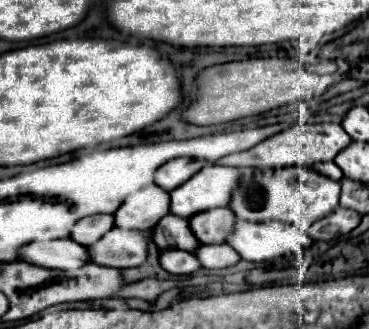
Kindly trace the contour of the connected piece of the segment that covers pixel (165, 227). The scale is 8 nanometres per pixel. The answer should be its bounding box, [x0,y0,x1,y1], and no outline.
[152,214,198,252]

